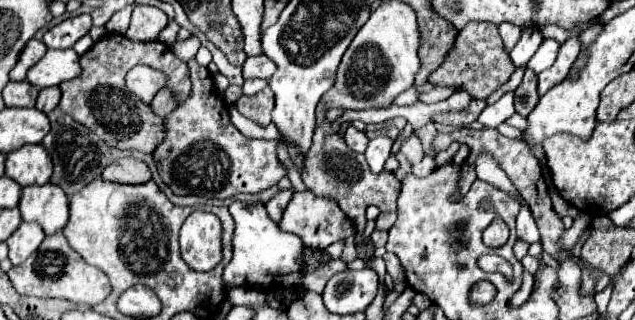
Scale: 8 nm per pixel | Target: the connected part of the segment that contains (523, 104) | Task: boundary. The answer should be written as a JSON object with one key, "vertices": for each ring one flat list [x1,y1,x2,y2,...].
{"vertices":[[526,69,522,83,514,91,514,107,516,107,516,113,520,113,522,117,528,117,528,113,534,109,536,103,538,103,536,73,532,73,530,69]]}

